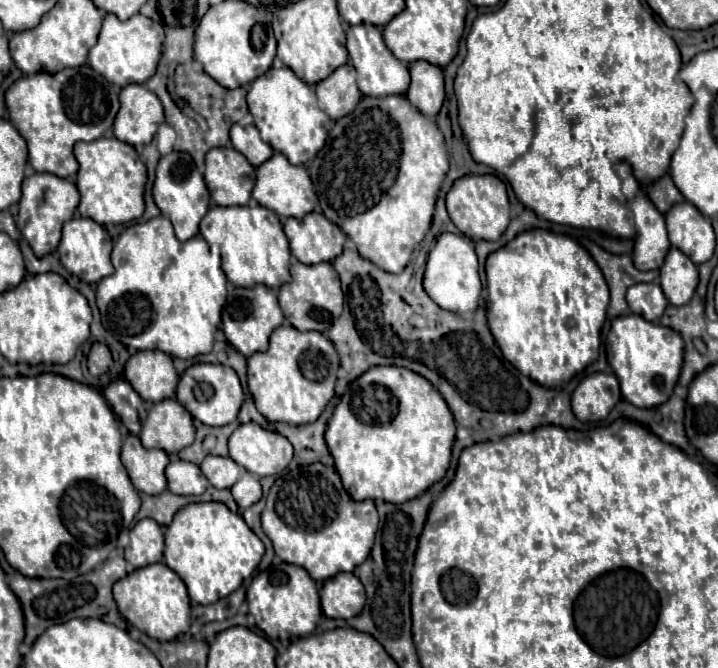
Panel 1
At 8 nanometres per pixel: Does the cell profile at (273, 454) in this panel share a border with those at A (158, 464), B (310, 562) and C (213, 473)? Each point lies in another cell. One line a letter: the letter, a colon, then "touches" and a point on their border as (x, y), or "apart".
A: apart
B: touches (284, 470)
C: touches (236, 463)

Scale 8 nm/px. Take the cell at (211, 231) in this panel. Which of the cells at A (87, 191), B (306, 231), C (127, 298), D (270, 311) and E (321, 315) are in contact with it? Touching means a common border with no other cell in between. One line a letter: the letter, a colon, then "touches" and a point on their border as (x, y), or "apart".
A: apart
B: touches (287, 239)
C: touches (222, 268)
D: touches (253, 286)
E: touches (289, 273)

